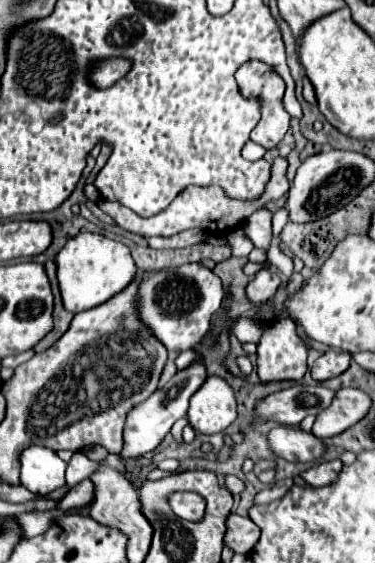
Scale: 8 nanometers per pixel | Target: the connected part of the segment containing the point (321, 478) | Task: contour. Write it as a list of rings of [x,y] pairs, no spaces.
[[[331,460],[331,462],[323,462],[323,464],[303,472],[301,478],[309,486],[327,486],[327,484],[333,484],[339,478],[341,470],[343,470],[343,462],[341,460]]]

